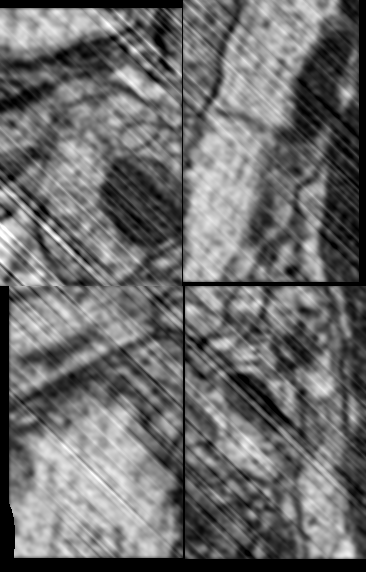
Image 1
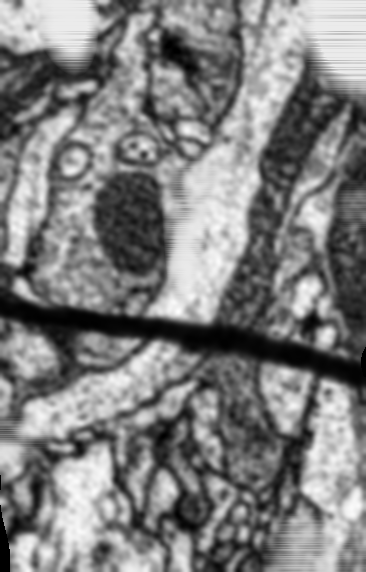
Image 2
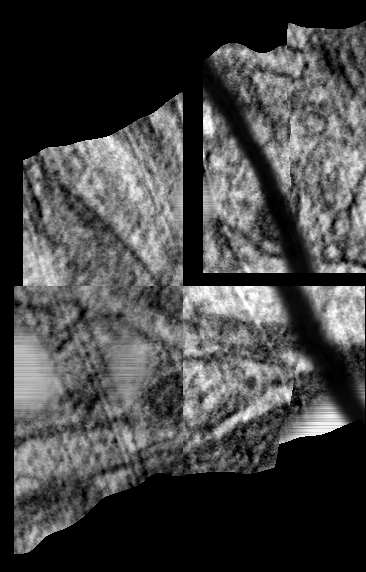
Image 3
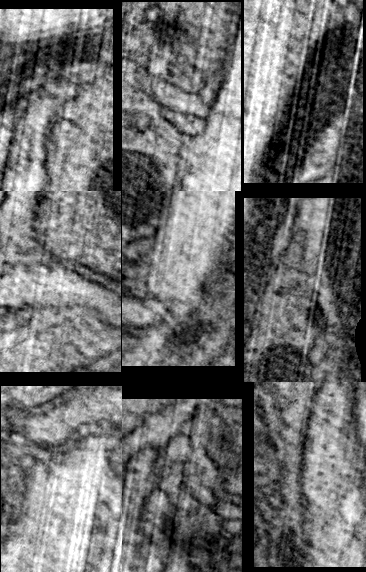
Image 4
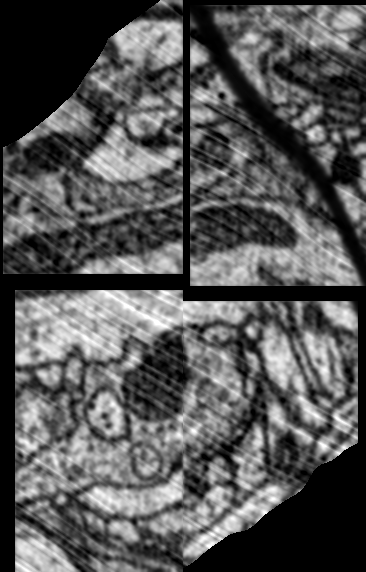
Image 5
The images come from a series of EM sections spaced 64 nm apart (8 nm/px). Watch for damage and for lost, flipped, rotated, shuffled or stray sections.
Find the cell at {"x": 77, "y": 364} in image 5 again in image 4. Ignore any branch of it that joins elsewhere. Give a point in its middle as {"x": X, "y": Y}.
{"x": 191, "y": 125}

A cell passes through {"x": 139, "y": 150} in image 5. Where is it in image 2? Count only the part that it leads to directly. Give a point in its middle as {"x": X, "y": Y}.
{"x": 307, "y": 289}

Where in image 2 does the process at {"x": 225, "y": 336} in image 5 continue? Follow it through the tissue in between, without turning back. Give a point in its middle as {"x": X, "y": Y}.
{"x": 133, "y": 308}

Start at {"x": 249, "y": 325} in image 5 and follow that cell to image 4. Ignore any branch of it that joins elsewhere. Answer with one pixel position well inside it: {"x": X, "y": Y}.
{"x": 138, "y": 289}

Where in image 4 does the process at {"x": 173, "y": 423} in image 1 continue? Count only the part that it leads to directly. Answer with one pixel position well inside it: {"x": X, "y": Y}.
{"x": 139, "y": 479}

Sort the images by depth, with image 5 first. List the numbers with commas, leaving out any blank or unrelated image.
5, 2, 4, 3, 1

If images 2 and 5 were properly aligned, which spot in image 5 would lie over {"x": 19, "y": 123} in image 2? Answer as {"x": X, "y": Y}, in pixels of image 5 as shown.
{"x": 140, "y": 532}

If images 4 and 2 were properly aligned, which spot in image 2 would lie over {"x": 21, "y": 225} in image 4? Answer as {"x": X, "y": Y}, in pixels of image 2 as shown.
{"x": 18, "y": 277}

